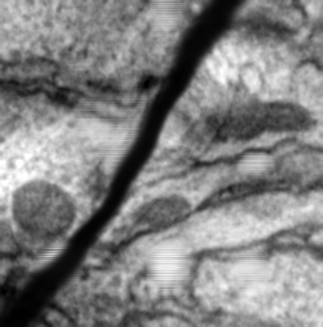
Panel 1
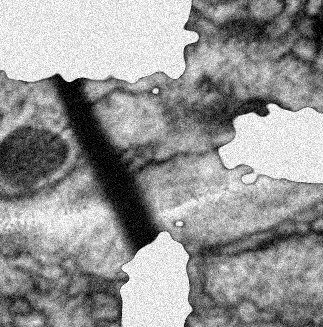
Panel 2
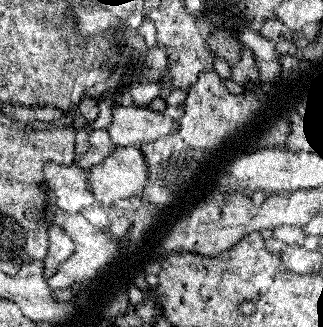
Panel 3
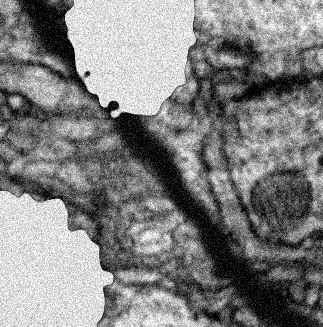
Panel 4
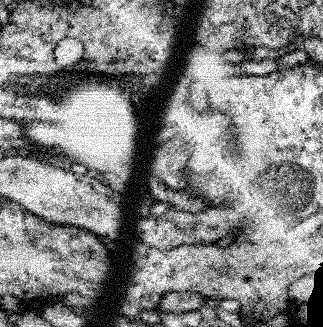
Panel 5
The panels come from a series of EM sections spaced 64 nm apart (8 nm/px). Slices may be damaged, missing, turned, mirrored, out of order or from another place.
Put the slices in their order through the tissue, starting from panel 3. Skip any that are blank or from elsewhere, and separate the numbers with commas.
3, 5, 1, 2, 4

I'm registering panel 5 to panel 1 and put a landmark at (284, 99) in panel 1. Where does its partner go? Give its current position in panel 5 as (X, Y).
(26, 67)

